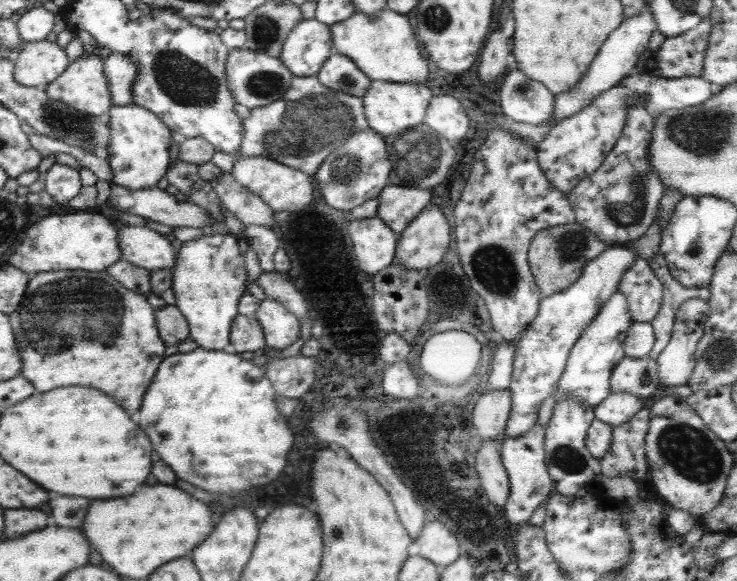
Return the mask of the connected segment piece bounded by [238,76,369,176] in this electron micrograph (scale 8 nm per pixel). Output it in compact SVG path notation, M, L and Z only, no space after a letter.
M294 76L284 99L276 100L275 103L263 107L251 108L250 116L242 122L245 136L238 157L264 156L289 168L307 172L311 176L318 172L326 158L338 147L343 146L343 142L346 142L349 137L369 128L368 121L365 118L362 97L333 91L320 83L316 76Z

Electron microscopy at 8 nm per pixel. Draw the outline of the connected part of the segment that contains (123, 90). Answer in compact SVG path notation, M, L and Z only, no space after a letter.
M111 52L104 60L104 73L108 77L112 104L124 106L132 103L132 84L136 80L136 68L136 59L124 53Z

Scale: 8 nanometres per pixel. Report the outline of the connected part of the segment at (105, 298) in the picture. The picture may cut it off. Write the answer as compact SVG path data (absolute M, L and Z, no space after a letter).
M60 270L36 273L31 276L16 310L8 315L22 357L20 375L40 392L74 384L98 388L112 396L128 414L132 414L140 408L144 393L165 357L166 345L158 334L154 312L155 308L145 295L124 288L106 271Z

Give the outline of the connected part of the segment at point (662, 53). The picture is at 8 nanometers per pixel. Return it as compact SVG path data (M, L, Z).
M705 16L702 19L702 22L698 23L694 28L691 28L678 36L665 37L664 43L660 48L654 51L654 53L652 52L650 58L647 58L646 72L652 76L660 76L662 78L700 76L711 32L712 22Z

